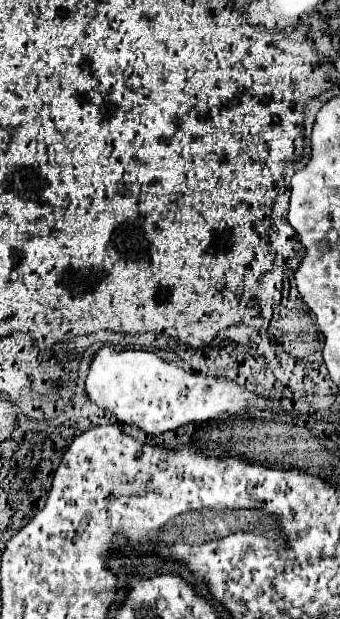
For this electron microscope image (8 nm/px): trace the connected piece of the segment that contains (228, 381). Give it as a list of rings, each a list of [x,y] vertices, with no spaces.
[[[104,346],[100,352],[96,352],[86,378],[86,392],[100,408],[112,410],[120,422],[134,424],[148,434],[178,430],[192,422],[236,418],[252,408],[286,412],[278,400],[260,396],[232,378],[192,374],[170,362],[164,362],[156,352],[116,352],[112,346]]]

